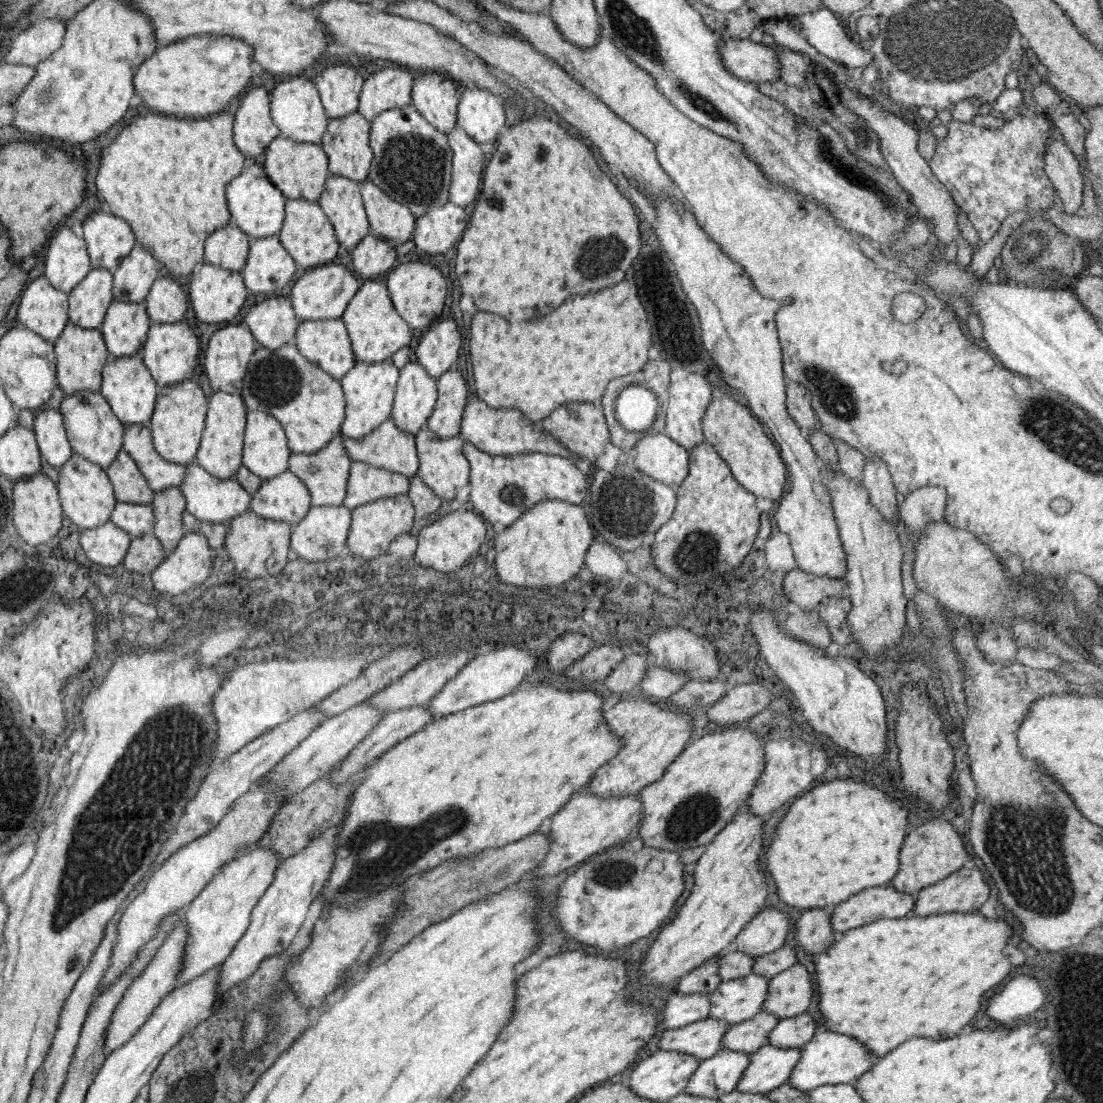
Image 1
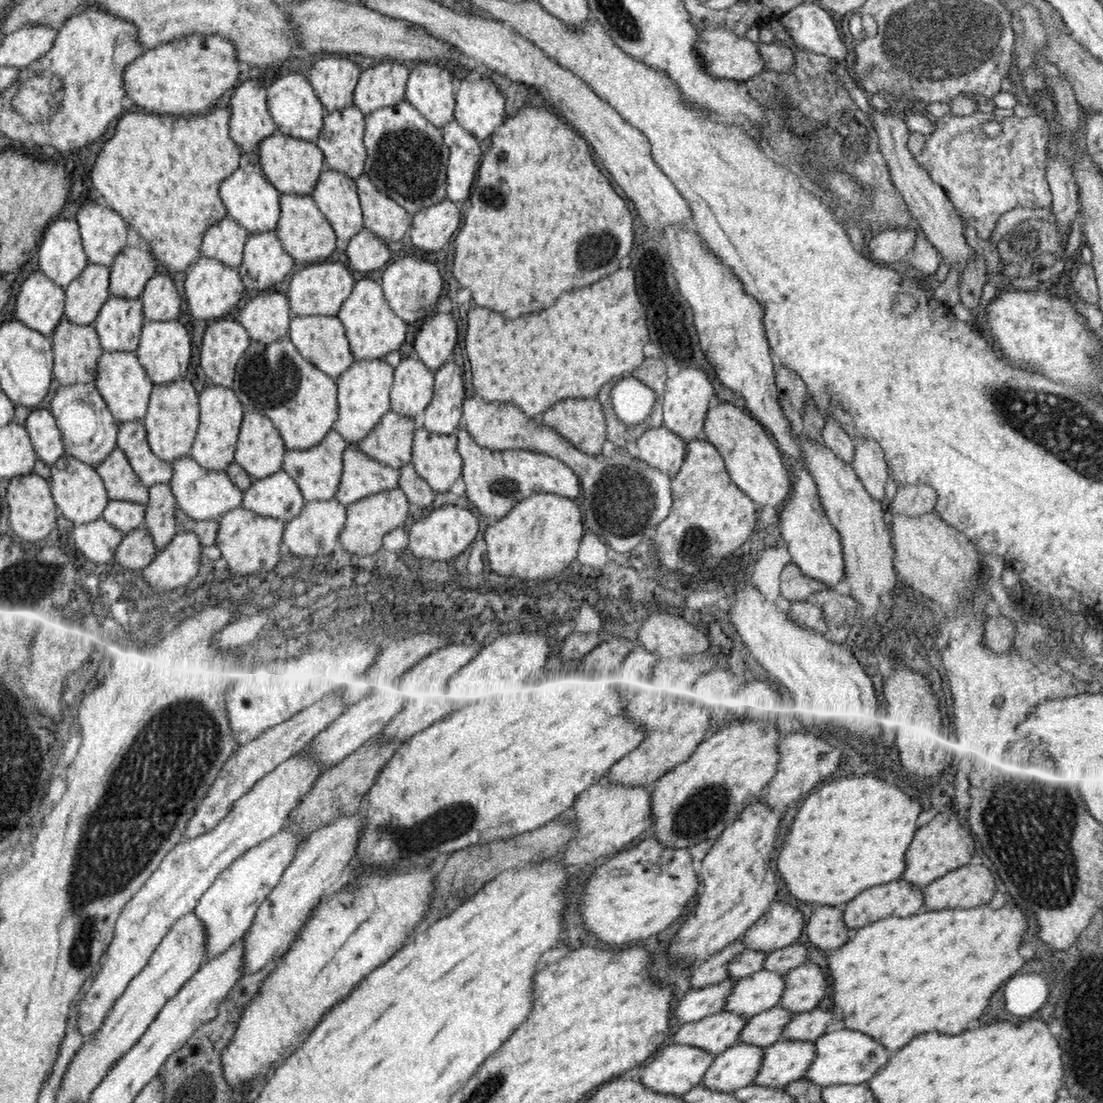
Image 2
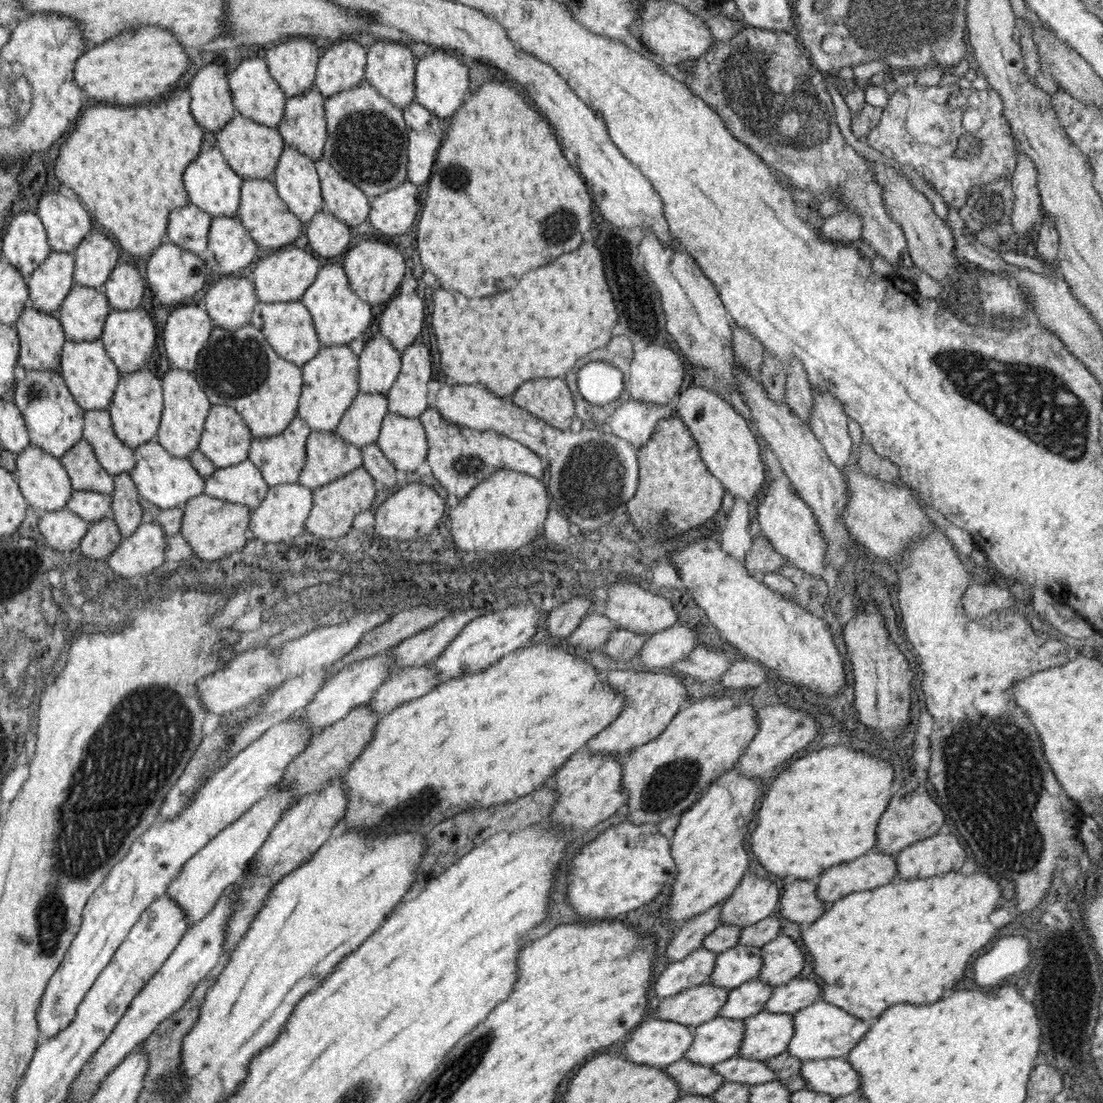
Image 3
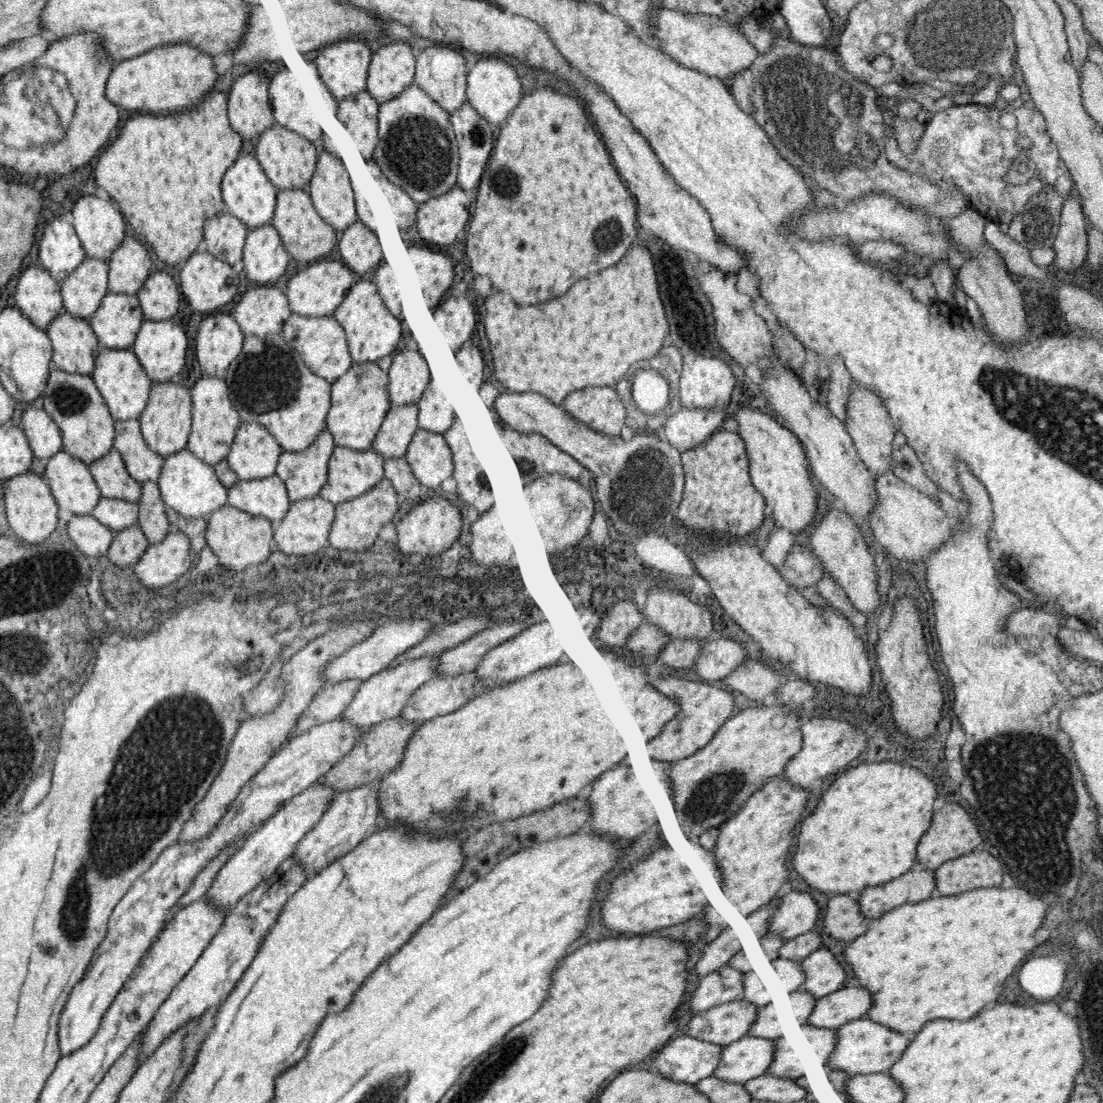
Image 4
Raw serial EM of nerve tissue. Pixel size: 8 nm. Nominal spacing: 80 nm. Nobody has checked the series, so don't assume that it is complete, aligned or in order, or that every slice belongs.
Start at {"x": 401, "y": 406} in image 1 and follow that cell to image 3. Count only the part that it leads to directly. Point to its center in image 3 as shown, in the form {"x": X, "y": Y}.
{"x": 378, "y": 362}

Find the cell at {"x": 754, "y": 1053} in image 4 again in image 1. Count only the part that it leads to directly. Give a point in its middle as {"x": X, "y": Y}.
{"x": 712, "y": 1078}

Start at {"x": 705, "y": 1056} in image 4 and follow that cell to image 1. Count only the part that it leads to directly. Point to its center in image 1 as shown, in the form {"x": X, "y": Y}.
{"x": 663, "y": 1075}

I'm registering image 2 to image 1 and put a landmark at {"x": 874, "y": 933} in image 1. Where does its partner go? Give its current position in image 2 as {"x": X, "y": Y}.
{"x": 878, "y": 934}

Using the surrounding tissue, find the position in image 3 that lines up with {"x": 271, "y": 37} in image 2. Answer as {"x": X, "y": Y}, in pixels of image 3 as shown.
{"x": 229, "y": 27}

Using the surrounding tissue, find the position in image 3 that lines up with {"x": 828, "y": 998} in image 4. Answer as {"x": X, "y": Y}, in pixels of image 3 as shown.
{"x": 794, "y": 980}

